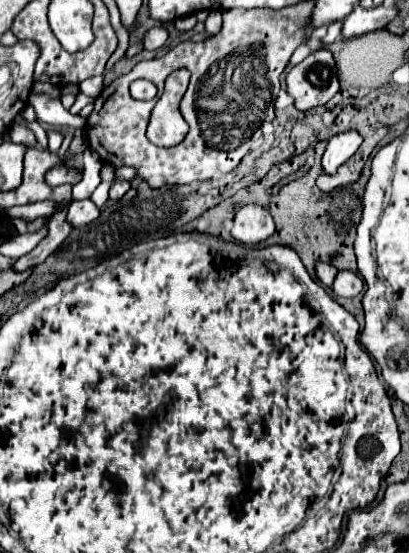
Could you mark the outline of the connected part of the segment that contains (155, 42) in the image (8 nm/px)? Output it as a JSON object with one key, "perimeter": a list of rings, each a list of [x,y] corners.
{"perimeter":[[[155,26],[155,28],[145,32],[143,48],[145,50],[157,50],[157,48],[161,48],[165,44],[165,40],[167,40],[167,30],[163,26]]]}

